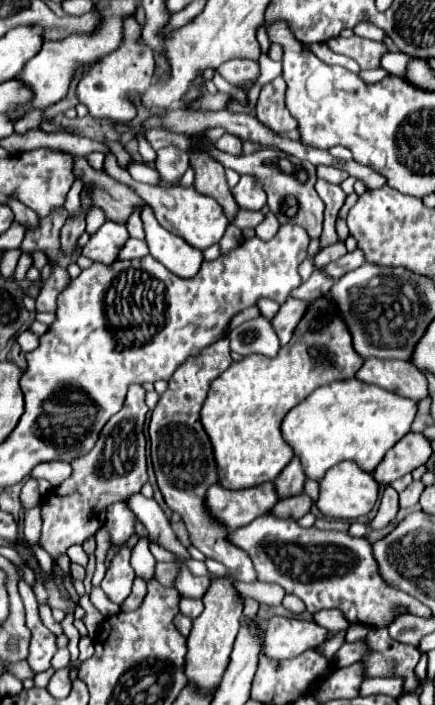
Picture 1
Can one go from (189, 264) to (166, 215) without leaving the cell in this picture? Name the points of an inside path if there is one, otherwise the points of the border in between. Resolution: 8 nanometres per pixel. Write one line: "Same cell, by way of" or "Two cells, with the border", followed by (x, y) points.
Two cells, with the border (151, 204), (155, 217), (161, 224), (161, 227), (164, 227), (169, 233), (173, 233), (173, 235), (182, 237), (191, 247), (200, 249), (202, 252)

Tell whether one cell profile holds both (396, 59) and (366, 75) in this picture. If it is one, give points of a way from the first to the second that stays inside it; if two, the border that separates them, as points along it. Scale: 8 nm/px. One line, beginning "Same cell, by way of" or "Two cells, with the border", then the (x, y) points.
Two cells, with the border (379, 68), (386, 69), (387, 71), (389, 71), (390, 74)

